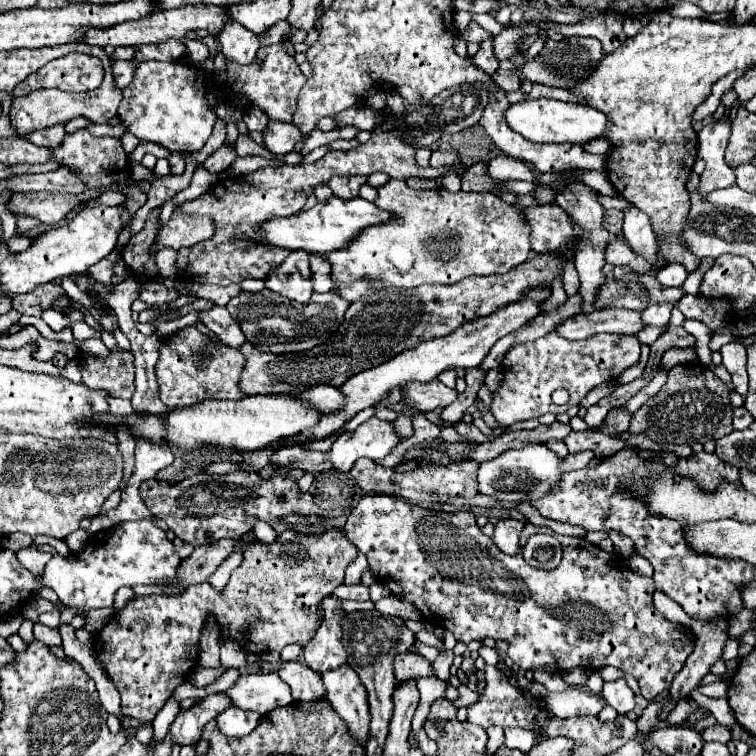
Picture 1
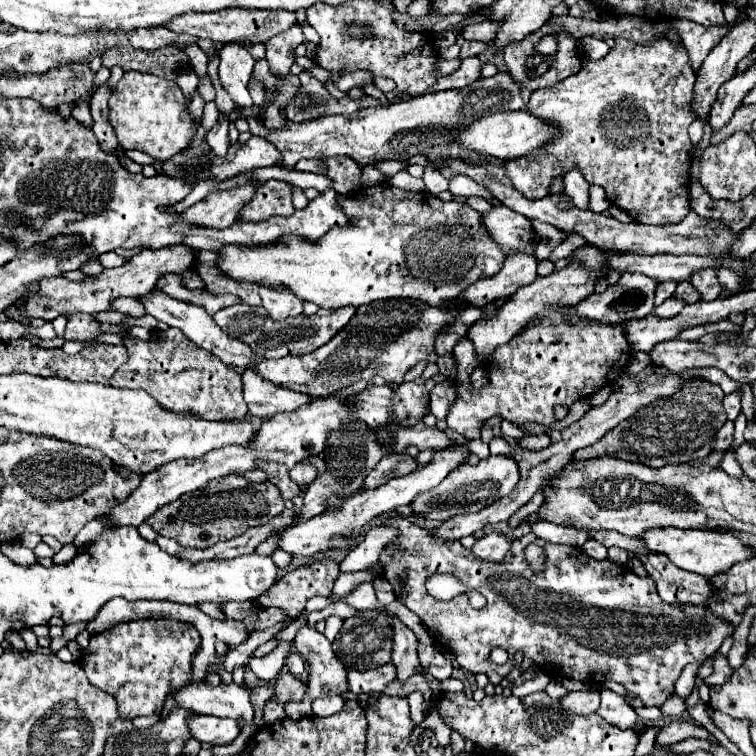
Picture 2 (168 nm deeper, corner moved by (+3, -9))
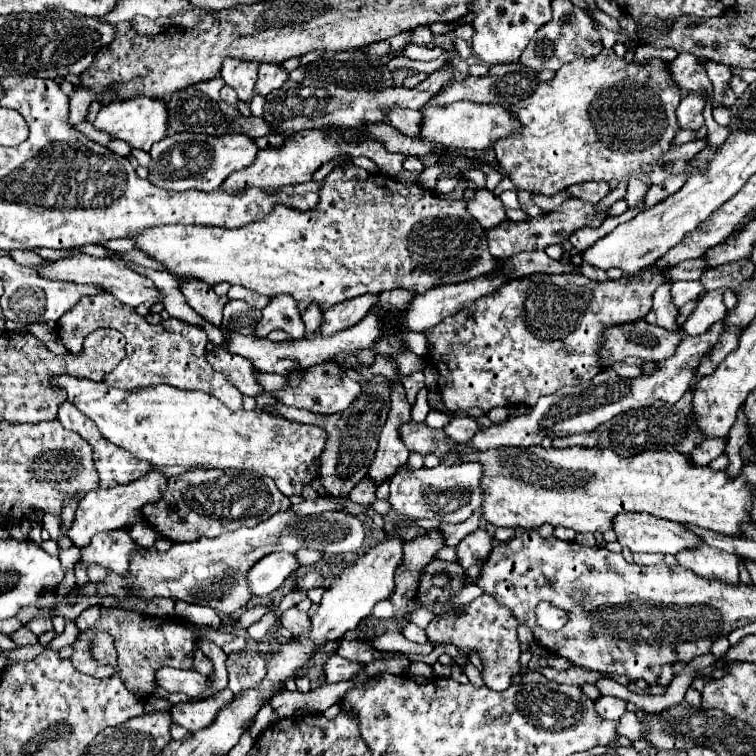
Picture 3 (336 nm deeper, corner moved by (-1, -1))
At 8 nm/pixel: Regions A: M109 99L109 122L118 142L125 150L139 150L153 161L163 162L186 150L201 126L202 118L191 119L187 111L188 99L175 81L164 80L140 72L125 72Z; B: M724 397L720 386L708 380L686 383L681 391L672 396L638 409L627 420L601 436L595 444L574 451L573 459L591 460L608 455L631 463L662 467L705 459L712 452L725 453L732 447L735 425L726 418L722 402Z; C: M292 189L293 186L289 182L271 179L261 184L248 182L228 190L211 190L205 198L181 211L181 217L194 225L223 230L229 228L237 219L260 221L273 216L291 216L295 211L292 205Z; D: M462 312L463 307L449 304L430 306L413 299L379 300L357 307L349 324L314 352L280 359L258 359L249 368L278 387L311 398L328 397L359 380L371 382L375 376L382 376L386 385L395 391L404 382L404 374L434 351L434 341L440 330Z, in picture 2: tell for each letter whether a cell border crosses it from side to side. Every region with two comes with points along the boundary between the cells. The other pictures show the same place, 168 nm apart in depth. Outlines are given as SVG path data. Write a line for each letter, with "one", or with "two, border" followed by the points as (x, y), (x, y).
A: one
B: two, border (727, 420), (715, 434), (712, 451)
C: two, border (260, 184), (250, 201), (238, 213), (238, 218)
D: one

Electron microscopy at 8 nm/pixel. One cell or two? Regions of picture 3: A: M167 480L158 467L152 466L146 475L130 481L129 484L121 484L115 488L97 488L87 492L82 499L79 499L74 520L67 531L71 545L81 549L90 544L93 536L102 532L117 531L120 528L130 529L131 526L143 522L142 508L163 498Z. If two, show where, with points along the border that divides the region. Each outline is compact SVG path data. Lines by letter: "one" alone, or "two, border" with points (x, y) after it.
A: one

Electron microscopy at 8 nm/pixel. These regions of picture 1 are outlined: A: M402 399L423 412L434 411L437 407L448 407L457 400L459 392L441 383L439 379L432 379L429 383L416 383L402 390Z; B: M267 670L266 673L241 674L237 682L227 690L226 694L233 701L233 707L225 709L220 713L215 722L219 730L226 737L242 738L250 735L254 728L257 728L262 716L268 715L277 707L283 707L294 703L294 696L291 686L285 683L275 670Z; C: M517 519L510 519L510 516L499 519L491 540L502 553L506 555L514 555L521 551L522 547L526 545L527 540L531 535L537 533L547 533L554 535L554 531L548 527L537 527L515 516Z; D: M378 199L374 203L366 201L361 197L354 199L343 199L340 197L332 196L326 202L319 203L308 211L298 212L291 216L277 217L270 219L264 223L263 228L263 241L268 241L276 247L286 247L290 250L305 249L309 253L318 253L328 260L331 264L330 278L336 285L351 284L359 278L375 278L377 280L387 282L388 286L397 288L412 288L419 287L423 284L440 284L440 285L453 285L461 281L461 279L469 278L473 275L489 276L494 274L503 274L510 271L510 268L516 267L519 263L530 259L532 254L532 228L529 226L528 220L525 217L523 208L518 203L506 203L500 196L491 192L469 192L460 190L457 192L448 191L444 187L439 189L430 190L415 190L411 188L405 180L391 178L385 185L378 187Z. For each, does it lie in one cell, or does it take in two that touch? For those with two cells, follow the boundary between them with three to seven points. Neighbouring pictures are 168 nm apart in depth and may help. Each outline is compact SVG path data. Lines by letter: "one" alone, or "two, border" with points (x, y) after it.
A: one
B: two, border (233, 706), (255, 710), (262, 715)
C: two, border (525, 521), (518, 536), (518, 545), (521, 548)
D: two, border (373, 204), (388, 210), (392, 220), (370, 226), (347, 248), (333, 250), (323, 256)

